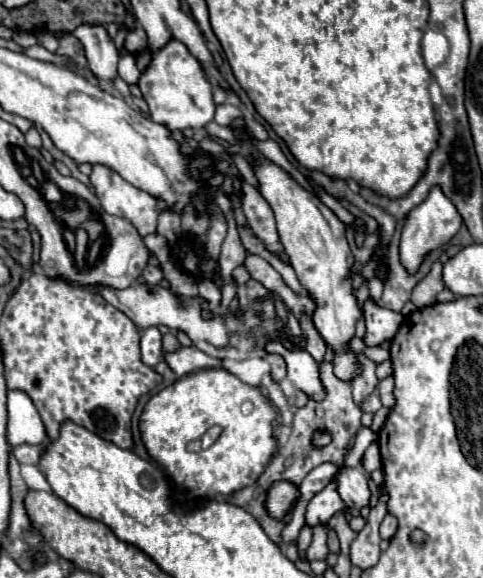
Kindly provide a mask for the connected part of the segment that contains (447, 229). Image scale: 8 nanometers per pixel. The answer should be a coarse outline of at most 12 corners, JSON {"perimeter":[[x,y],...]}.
{"perimeter":[[433,188],[401,228],[399,258],[415,276],[463,220]]}

